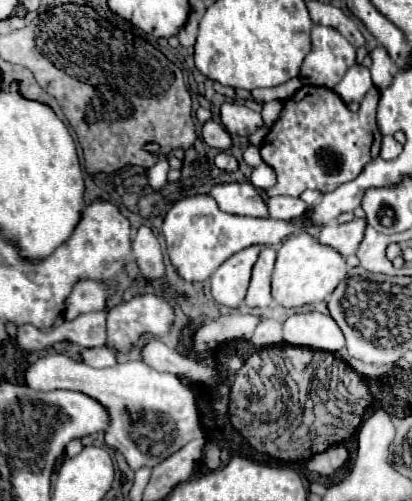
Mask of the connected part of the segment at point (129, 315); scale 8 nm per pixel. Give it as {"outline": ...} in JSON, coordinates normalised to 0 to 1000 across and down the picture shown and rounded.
{"outline":[[[335,587],[311,603],[291,603],[277,615],[267,615],[262,623],[262,691],[277,695],[282,703],[316,703],[335,679],[359,667],[359,671],[379,671],[393,675],[422,647],[422,615],[379,587]]]}

